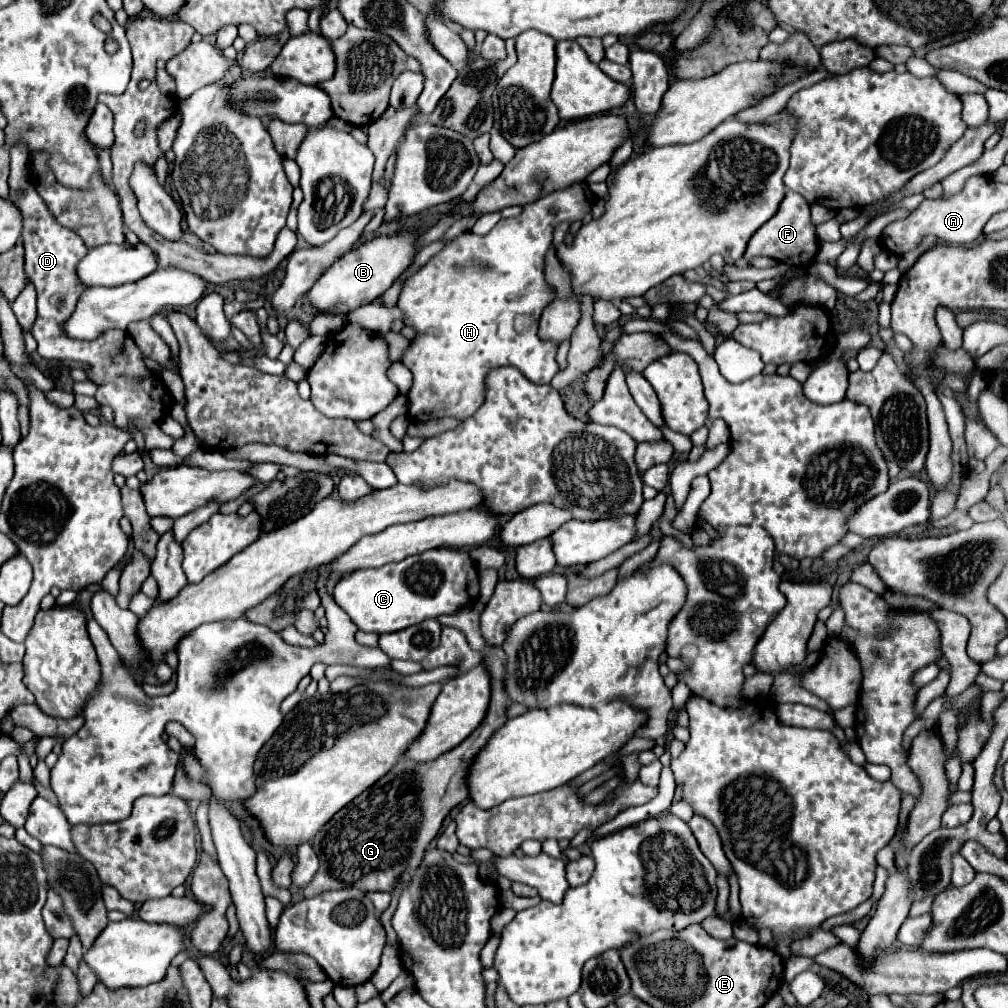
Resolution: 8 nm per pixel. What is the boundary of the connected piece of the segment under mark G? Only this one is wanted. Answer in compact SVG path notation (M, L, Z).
M476 598L472 604L460 608L460 612L438 616L438 622L442 626L462 630L472 650L484 650L488 654L484 664L492 676L492 700L486 718L462 744L430 762L416 762L406 756L400 758L386 776L336 812L312 838L312 848L320 860L320 870L312 882L304 886L304 898L344 888L358 888L362 892L392 892L406 870L414 872L420 866L420 860L424 858L430 842L436 838L444 816L468 798L470 766L492 734L508 720L506 708L510 706L508 694L504 692L506 656L500 646L486 646L478 626L482 610L484 602Z

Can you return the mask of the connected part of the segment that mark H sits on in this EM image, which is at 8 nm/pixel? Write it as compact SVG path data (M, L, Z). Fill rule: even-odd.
M586 182L574 184L566 190L552 192L528 206L516 218L500 220L486 236L464 232L446 244L428 264L412 274L398 298L398 308L404 312L404 324L414 326L418 336L406 350L402 362L414 374L414 386L408 394L408 416L416 422L432 418L460 418L466 420L484 404L486 376L494 368L514 366L534 384L550 384L558 372L556 350L552 342L542 342L536 334L544 308L554 300L554 288L544 278L544 258L552 246L554 228L560 222L582 220L594 204L596 196L590 192ZM518 314L532 316L530 326L524 332L516 332L514 320Z

